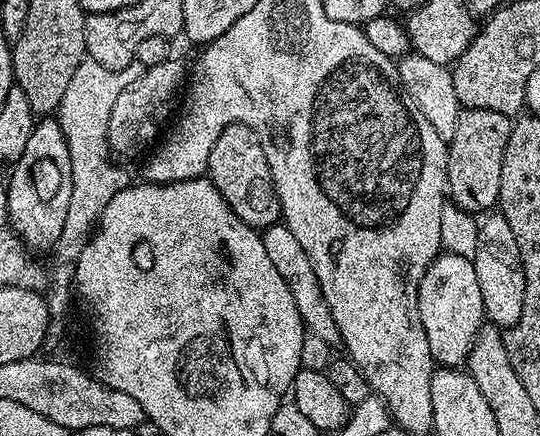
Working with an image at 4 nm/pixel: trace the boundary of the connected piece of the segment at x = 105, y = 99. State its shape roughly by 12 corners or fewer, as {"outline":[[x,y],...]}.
{"outline":[[85,58],[57,119],[73,194],[57,253],[74,262],[133,177],[111,164],[113,102],[144,71]]}

